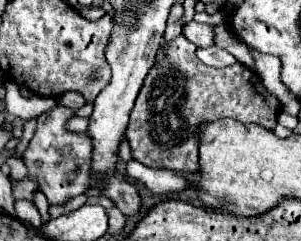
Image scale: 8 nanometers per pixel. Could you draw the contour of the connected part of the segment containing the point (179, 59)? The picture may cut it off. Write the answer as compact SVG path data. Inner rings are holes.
M178 35L168 49L164 45L158 51L156 65L150 69L136 105L130 113L126 129L132 159L158 169L170 171L198 171L198 139L194 131L200 123L232 117L242 123L256 123L266 129L274 129L276 115L280 113L280 101L272 97L258 73L250 71L242 63L212 69L196 56L197 47L184 35ZM194 77L194 79L182 79Z

